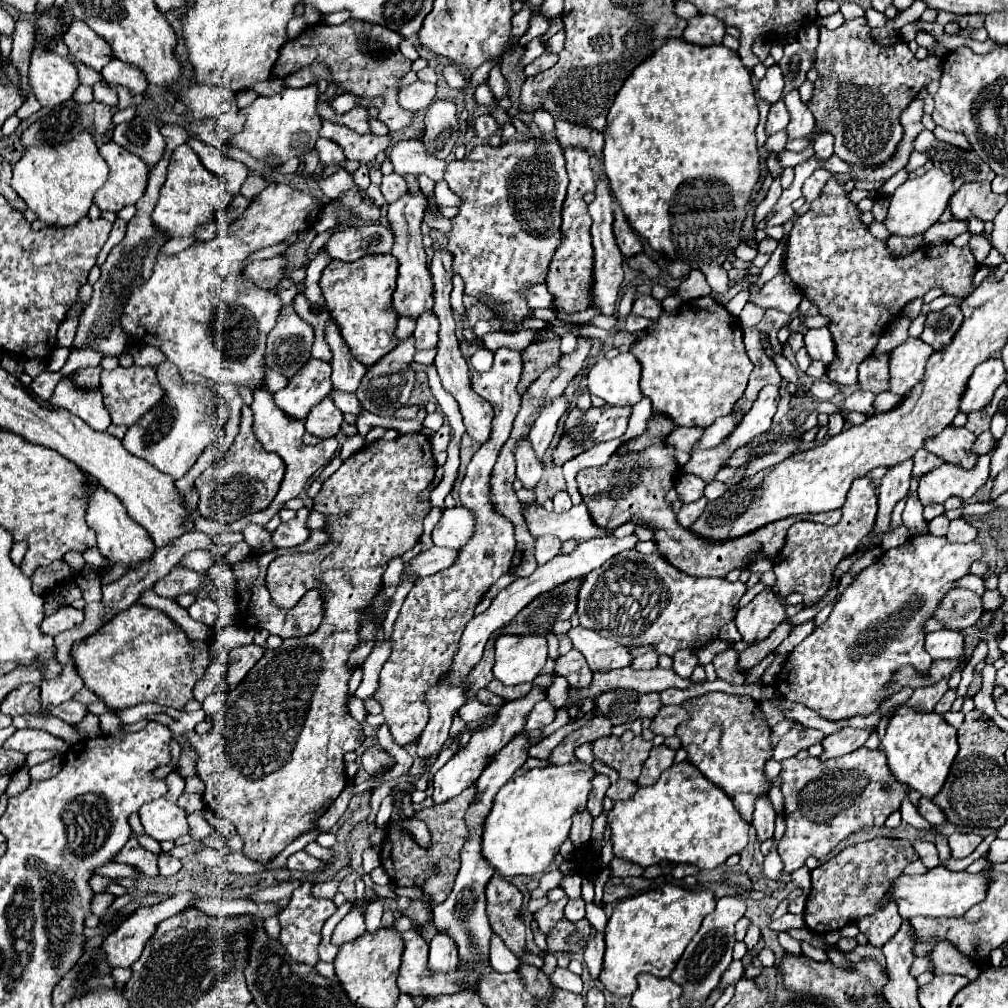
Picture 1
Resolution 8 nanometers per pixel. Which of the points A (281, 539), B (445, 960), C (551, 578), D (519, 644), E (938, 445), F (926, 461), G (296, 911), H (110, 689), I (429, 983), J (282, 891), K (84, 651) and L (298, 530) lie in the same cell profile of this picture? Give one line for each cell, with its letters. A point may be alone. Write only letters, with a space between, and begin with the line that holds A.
A L
B
C
D
E
F
G
H K
I
J

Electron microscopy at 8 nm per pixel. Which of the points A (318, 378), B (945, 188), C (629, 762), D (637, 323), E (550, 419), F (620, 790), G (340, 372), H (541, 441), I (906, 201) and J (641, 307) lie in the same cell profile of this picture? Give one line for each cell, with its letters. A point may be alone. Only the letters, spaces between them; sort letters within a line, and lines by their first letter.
A
B I
C
D
E H
F
G
J

